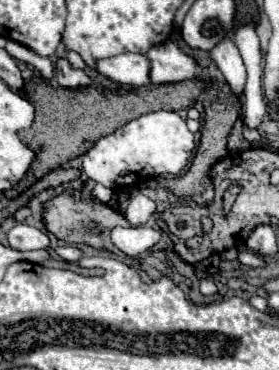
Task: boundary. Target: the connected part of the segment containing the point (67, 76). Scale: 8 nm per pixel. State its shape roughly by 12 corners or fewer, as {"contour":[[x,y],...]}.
{"contour":[[66,57],[56,59],[56,79],[62,87],[90,85],[82,69]]}

